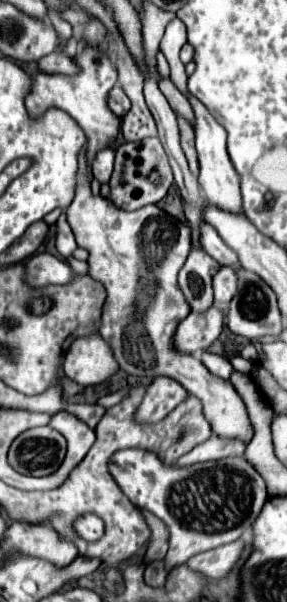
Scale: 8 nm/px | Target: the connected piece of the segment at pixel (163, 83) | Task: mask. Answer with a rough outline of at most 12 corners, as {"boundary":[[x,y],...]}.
{"boundary":[[157,76],[159,90],[169,106],[193,124],[193,110],[171,78]]}

